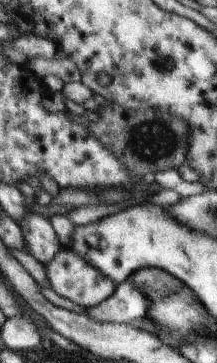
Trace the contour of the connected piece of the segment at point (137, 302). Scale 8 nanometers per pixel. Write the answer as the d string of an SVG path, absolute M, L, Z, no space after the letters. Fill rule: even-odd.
M130 280L120 284L118 294L110 298L110 302L89 309L89 316L98 321L109 321L110 323L136 322L146 316L150 310L148 296L140 296L140 288L136 288Z

